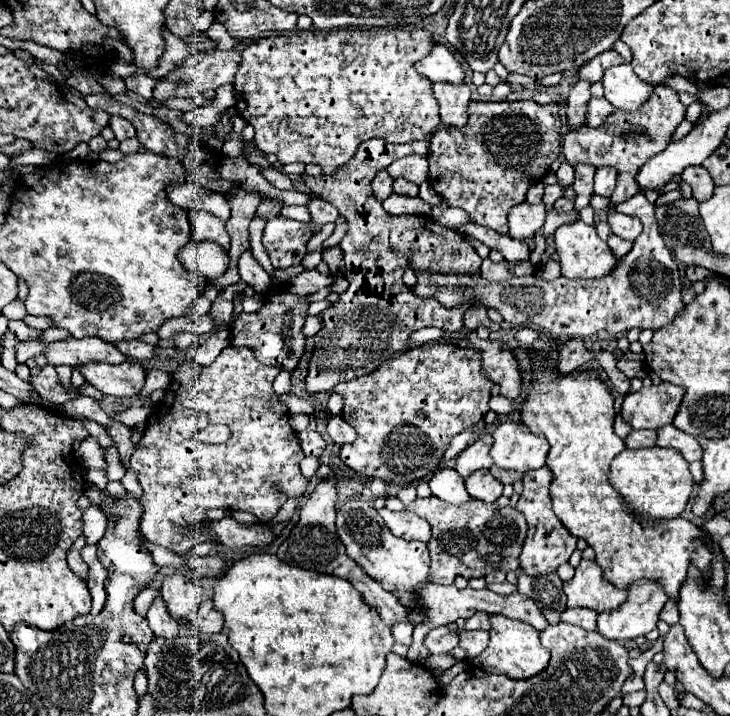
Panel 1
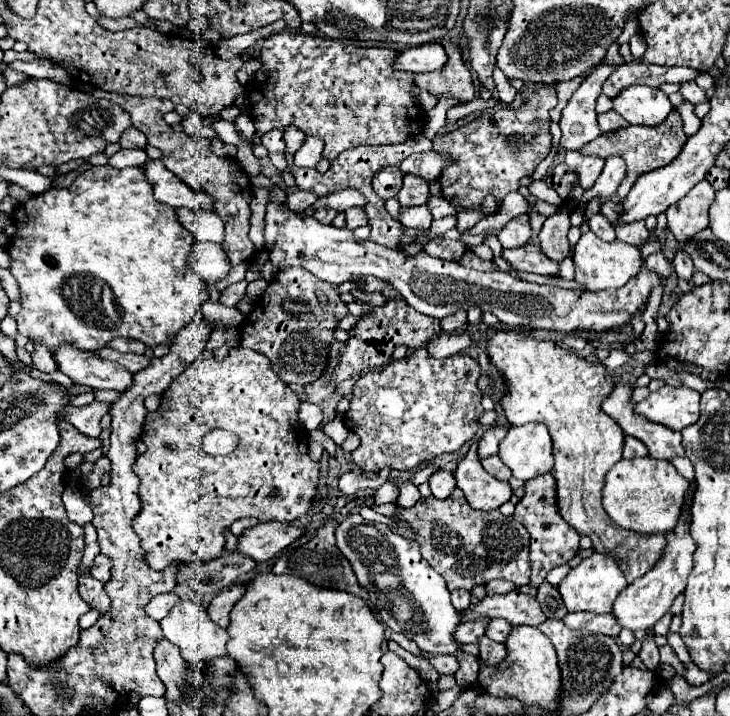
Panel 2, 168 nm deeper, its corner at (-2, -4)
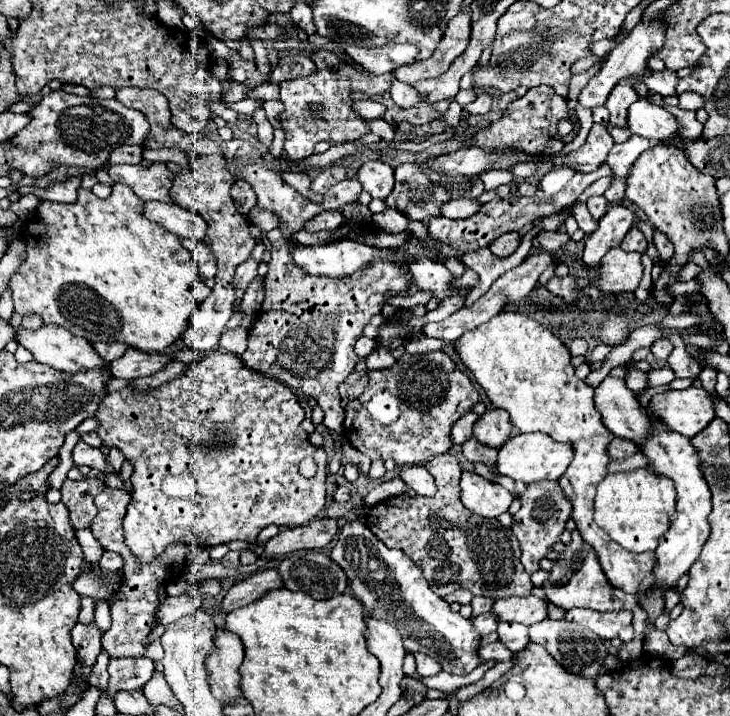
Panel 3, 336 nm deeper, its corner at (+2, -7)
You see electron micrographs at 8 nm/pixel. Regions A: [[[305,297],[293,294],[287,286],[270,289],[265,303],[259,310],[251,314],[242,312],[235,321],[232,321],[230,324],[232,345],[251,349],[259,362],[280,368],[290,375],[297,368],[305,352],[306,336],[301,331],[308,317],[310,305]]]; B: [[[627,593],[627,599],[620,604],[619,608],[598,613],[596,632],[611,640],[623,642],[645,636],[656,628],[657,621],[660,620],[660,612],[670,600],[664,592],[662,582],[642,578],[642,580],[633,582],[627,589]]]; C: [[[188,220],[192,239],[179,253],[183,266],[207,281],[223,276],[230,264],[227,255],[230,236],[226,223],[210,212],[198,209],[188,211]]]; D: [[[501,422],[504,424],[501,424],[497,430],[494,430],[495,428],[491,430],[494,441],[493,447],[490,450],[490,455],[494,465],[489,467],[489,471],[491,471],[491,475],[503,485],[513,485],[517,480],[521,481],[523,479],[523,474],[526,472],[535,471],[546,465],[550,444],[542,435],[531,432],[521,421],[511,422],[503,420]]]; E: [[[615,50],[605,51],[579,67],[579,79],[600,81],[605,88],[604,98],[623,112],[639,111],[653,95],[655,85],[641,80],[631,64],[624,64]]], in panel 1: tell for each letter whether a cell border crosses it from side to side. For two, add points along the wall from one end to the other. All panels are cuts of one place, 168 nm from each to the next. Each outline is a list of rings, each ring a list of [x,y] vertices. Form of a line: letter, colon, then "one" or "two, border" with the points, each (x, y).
A: one
B: one
C: two, border (192, 240), (211, 239), (226, 251)
D: two, border (494, 465), (515, 469), (522, 474)
E: two, border (623, 64), (620, 63), (609, 67), (603, 73), (600, 80)

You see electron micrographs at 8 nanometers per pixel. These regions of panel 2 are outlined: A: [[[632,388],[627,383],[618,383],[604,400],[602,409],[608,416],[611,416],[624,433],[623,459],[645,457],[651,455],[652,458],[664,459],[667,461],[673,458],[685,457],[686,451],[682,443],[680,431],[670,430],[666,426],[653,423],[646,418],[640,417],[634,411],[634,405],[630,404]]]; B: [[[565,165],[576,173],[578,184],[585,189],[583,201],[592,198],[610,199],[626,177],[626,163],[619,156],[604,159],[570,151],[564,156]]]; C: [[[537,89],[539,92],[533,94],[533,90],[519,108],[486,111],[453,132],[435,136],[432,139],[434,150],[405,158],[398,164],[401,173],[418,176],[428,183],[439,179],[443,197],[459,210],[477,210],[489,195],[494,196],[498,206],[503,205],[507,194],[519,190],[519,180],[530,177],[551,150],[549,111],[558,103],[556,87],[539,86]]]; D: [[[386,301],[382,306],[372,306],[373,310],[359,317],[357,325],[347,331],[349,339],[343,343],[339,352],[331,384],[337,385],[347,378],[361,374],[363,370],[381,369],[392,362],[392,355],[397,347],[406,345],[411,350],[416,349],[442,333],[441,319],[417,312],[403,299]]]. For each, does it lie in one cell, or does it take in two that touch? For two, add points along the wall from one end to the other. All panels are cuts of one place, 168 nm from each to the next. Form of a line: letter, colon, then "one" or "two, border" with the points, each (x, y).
A: two, border (624, 435), (636, 437), (647, 448), (649, 454)
B: two, border (606, 159), (596, 180), (585, 189)
C: two, border (434, 151), (440, 152), (448, 159), (448, 164), (440, 172), (438, 178)
D: one

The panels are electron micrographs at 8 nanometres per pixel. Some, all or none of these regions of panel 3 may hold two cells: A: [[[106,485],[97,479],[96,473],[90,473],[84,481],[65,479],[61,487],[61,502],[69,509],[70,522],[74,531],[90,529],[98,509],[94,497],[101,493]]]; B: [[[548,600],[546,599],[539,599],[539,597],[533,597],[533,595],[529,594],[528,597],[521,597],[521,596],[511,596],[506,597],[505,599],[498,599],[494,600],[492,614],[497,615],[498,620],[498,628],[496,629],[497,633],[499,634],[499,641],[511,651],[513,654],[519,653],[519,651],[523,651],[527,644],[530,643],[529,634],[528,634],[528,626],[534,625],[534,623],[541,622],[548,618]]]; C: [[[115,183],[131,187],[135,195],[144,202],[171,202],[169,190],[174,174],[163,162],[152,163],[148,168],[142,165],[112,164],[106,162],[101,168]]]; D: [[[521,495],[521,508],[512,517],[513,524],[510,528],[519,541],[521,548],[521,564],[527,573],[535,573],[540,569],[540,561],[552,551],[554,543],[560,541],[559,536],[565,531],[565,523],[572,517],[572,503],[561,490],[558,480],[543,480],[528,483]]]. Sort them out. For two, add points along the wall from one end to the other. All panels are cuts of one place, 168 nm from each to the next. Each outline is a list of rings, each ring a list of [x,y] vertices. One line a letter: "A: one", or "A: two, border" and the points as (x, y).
A: one
B: two, border (500, 621), (520, 622), (527, 626)
C: one
D: one

